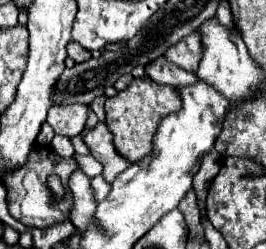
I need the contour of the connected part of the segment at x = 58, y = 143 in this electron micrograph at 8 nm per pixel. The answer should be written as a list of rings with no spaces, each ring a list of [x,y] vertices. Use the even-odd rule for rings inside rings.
[[[55,136],[53,142],[51,142],[51,148],[53,148],[57,154],[61,154],[63,158],[71,158],[75,152],[73,152],[73,146],[71,146],[69,142],[71,142],[71,140],[69,140],[67,136]]]

